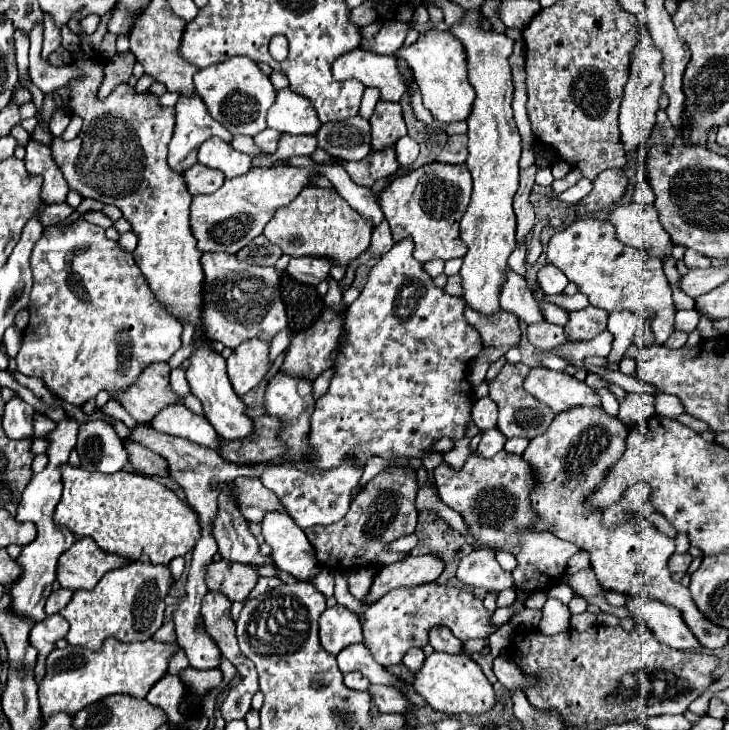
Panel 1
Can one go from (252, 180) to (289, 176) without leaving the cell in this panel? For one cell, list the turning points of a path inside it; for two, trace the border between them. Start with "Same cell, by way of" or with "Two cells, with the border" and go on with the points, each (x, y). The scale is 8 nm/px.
Same cell, by way of (270, 185)

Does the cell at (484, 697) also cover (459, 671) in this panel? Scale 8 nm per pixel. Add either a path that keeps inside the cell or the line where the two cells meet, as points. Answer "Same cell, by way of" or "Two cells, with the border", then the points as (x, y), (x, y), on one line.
Same cell, by way of (472, 686)

